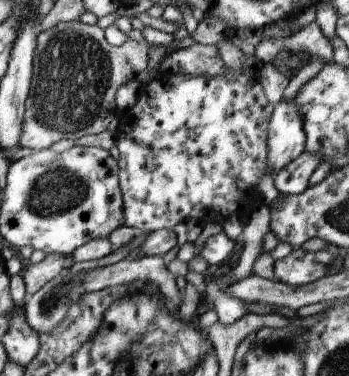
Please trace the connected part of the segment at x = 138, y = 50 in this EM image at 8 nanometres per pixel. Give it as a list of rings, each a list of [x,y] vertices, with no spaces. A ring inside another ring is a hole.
[[[79,20],[68,23],[59,22],[51,28],[41,31],[35,38],[33,50],[33,66],[31,66],[31,82],[21,124],[18,148],[29,148],[39,151],[51,146],[61,138],[77,140],[87,134],[101,134],[114,117],[120,116],[116,110],[115,93],[121,86],[135,83],[139,73],[143,73],[149,58],[149,48],[152,44],[135,42],[127,39],[119,46],[111,46],[104,37],[103,29],[97,25],[85,25]]]

